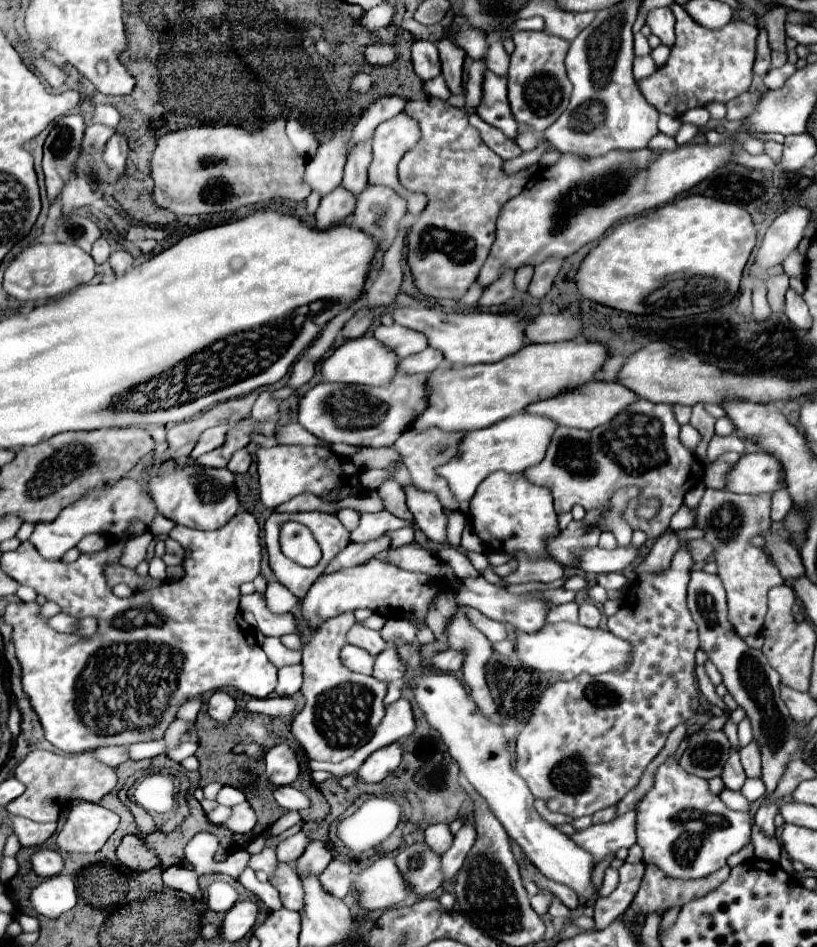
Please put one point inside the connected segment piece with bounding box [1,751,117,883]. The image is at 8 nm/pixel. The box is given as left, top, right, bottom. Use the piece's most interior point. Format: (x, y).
(50, 778)

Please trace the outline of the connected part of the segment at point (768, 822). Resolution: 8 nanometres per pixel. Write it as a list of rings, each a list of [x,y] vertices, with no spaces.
[[[771,803],[767,807],[761,807],[757,813],[755,813],[755,825],[761,827],[761,831],[767,835],[767,837],[773,837],[775,835],[775,825],[773,825],[773,817],[777,815],[777,803]]]

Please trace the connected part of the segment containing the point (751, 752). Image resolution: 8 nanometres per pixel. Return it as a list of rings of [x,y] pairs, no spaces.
[[[751,741],[749,745],[745,745],[741,751],[741,763],[745,767],[747,777],[757,777],[761,775],[761,755],[759,755],[759,743]]]

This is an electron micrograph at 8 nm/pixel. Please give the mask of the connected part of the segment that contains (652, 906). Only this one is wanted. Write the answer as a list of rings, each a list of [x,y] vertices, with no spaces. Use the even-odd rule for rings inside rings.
[[[645,863],[645,875],[641,881],[641,887],[631,903],[631,909],[627,913],[643,911],[645,915],[651,911],[667,911],[673,905],[685,905],[691,899],[703,897],[705,893],[719,887],[729,877],[729,867],[711,873],[707,879],[695,879],[695,881],[681,881],[675,877],[667,877],[661,869],[655,869],[655,865]]]

